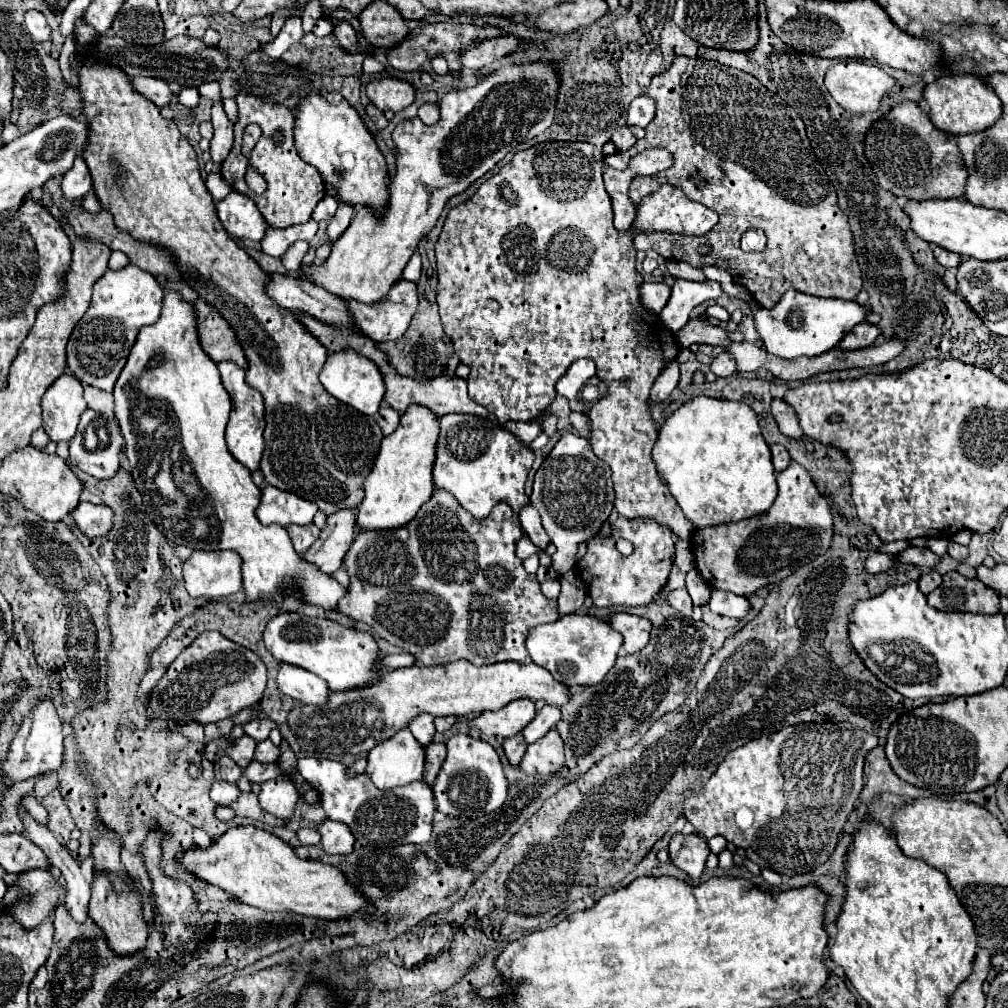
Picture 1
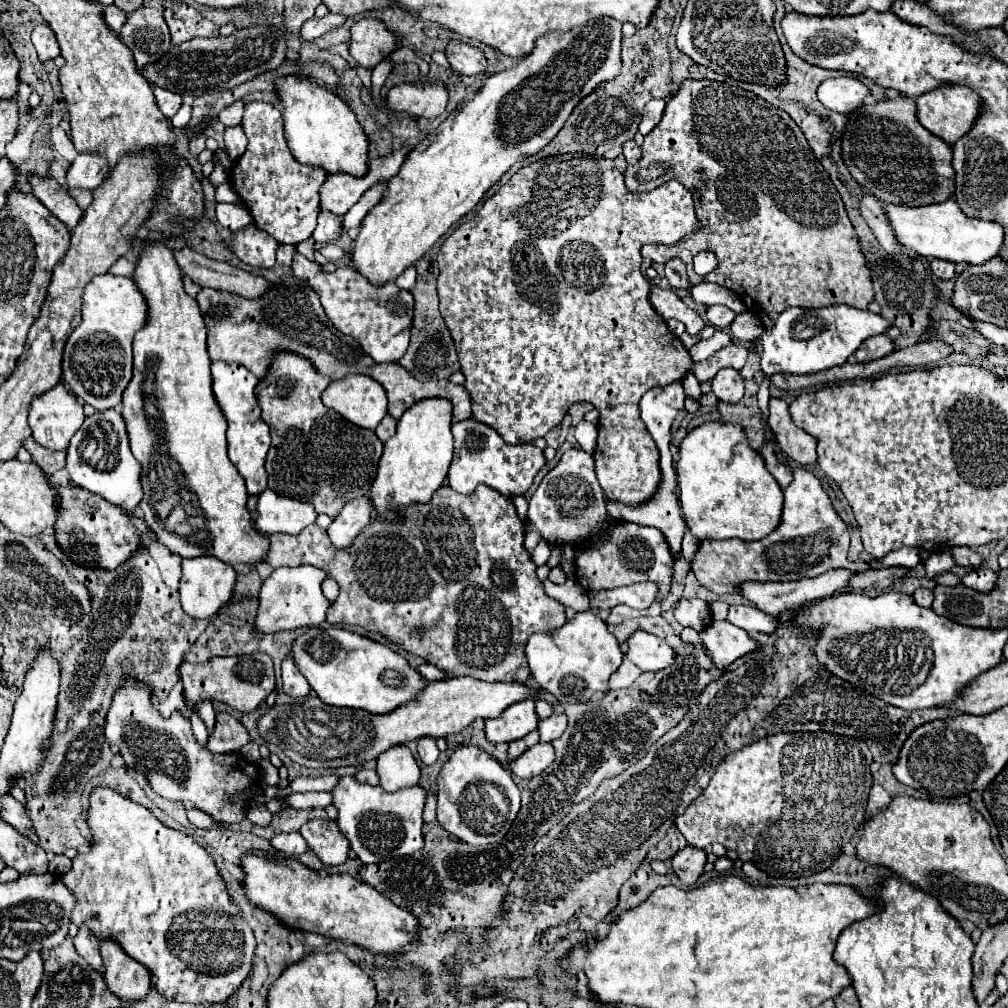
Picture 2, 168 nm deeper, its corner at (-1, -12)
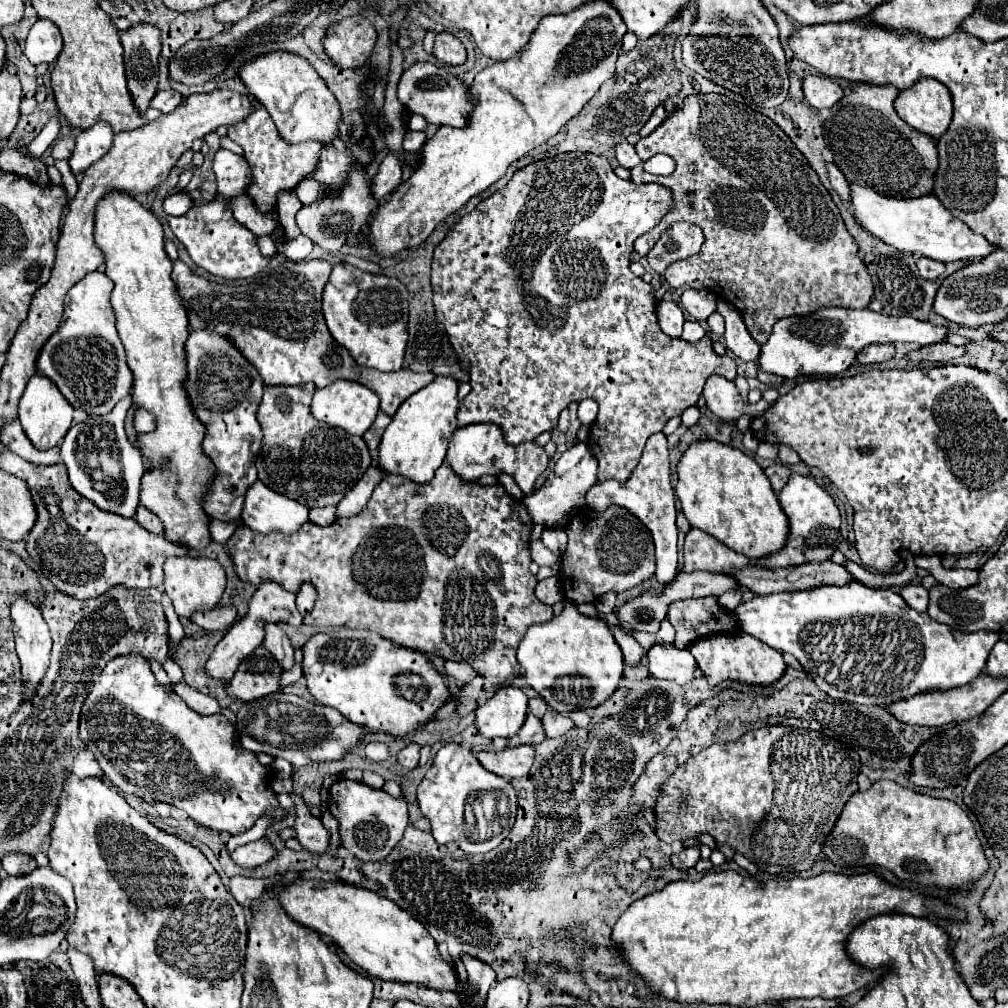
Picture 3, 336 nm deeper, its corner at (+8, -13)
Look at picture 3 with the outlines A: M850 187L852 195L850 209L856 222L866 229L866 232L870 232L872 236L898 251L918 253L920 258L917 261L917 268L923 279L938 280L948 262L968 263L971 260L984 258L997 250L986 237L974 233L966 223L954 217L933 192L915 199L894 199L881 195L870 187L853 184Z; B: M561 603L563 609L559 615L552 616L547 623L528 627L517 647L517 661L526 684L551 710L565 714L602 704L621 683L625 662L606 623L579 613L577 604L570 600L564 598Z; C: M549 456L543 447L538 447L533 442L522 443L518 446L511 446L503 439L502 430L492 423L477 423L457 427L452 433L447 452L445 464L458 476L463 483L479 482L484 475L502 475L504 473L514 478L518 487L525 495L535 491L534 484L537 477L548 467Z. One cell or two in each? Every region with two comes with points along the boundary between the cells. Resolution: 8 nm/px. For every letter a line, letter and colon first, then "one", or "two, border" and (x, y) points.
A: two, border (920, 257), (927, 256), (934, 260), (940, 260), (944, 264)
B: one
C: one

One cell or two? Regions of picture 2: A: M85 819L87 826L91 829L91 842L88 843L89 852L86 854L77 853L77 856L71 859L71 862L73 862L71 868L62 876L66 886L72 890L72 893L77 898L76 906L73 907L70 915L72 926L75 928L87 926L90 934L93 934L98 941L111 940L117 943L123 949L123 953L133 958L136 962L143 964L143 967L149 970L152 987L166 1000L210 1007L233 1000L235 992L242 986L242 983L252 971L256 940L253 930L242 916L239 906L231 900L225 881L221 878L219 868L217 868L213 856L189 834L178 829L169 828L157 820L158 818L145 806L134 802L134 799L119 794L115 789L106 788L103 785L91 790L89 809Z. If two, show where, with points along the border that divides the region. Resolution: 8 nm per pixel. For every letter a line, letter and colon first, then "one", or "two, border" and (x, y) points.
A: one

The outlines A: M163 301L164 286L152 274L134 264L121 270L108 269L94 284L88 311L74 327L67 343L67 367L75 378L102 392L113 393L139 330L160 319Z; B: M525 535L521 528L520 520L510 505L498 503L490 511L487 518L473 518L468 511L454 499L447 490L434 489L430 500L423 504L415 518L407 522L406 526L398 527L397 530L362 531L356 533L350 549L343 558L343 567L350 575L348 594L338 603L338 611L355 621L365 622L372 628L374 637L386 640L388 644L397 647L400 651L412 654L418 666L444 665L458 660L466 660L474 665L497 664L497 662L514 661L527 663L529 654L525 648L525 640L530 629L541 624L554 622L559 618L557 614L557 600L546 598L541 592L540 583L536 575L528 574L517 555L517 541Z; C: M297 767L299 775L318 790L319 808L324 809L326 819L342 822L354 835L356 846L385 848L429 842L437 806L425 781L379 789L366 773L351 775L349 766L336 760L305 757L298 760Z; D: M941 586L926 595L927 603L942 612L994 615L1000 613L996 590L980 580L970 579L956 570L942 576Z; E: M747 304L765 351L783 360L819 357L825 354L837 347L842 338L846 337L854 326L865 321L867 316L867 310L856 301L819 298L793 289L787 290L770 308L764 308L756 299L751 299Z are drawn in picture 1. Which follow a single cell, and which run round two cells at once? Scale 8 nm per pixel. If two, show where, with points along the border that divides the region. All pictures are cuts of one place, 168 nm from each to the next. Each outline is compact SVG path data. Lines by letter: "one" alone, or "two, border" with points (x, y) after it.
A: one
B: one
C: one
D: one
E: one

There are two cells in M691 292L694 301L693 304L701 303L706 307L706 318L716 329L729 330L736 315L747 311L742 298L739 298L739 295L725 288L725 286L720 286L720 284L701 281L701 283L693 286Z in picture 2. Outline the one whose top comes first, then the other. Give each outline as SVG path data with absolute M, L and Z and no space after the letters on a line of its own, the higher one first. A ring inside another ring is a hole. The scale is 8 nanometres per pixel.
M701 281L701 283L693 286L691 292L693 304L701 303L704 307L710 305L726 306L727 309L731 309L736 315L747 311L742 298L739 298L739 295L725 288L725 286L720 286L720 284Z
M722 305L706 306L707 320L716 329L729 330L736 314L731 309L727 309Z

